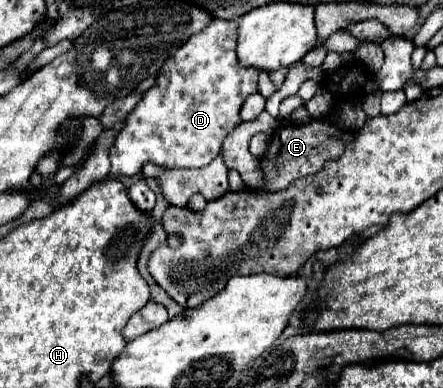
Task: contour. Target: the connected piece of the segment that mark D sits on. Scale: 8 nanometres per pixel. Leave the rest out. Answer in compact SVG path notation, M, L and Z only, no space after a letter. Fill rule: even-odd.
M212 20L168 58L156 86L128 114L126 126L110 148L112 174L136 176L144 162L168 168L204 168L220 154L224 138L242 122L242 102L258 92L258 70L240 68L236 62L236 38L236 20Z

